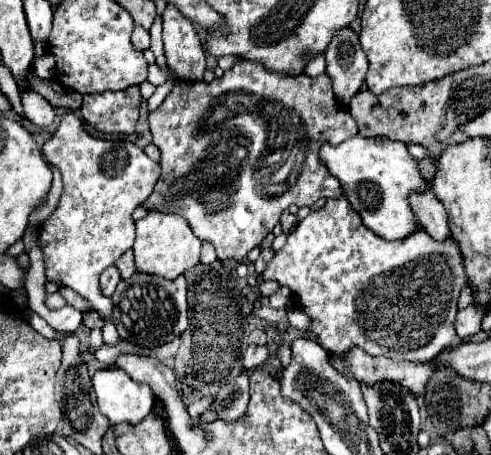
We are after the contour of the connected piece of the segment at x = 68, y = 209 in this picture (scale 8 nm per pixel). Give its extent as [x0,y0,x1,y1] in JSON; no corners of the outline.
[40,113,160,319]

